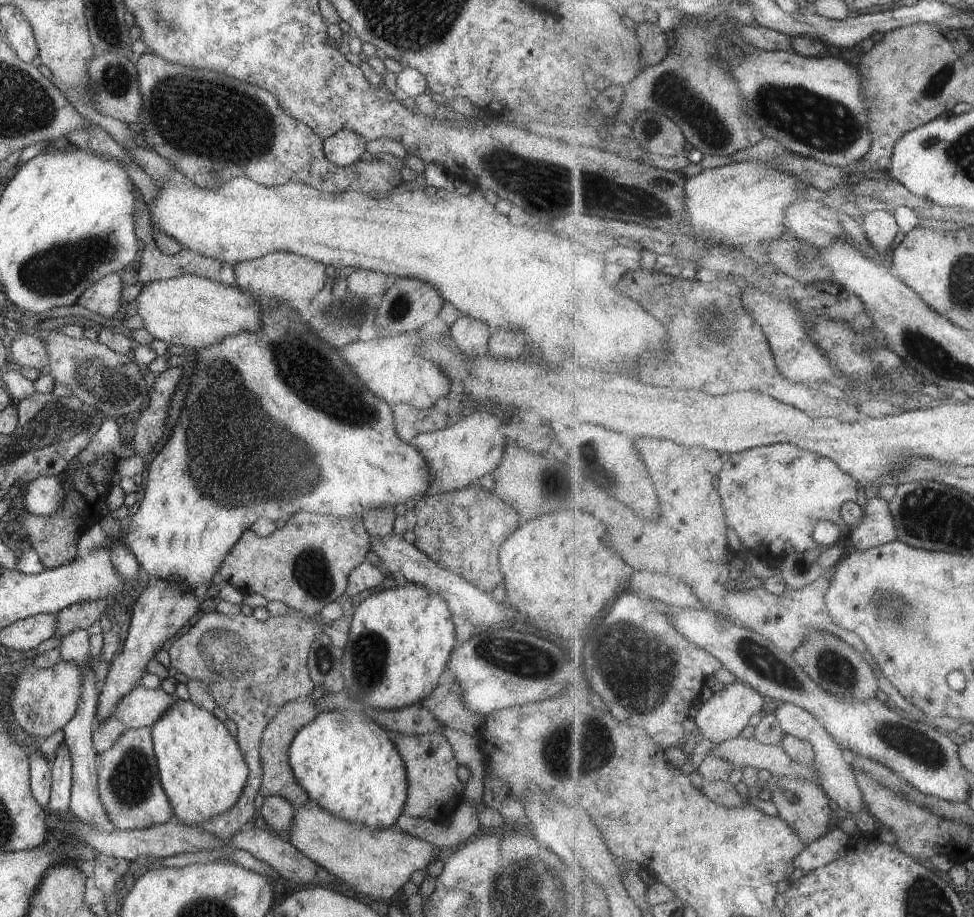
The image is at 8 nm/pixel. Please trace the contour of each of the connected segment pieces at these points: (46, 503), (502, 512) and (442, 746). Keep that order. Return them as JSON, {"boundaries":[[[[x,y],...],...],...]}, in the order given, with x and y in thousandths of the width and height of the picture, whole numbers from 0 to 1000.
{"boundaries":[[[[36,520],[24,528],[21,552],[35,562],[51,562],[65,542],[61,521]]],[[[489,527],[474,533],[454,538],[439,538],[426,547],[424,561],[428,568],[423,576],[426,583],[425,594],[450,618],[472,628],[476,634],[490,639],[496,646],[503,646],[515,635],[515,626],[511,618],[511,600],[514,590],[533,574],[532,559],[527,552],[512,545],[503,535]]],[[[399,798],[401,809],[416,836],[417,869],[413,887],[419,891],[432,891],[448,897],[460,897],[461,890],[475,872],[476,855],[468,845],[471,836],[460,807],[453,800],[415,802]]]]}

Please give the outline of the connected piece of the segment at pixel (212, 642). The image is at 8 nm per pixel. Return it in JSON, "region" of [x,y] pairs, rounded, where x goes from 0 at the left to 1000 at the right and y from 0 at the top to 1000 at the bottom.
{"region":[[[299,665],[285,673],[276,671],[272,676],[264,676],[260,671],[253,672],[247,667],[235,674],[231,674],[223,667],[216,667],[203,674],[202,678],[190,691],[184,694],[172,706],[175,726],[180,728],[181,733],[190,735],[192,740],[205,743],[216,755],[222,770],[228,772],[231,781],[241,787],[243,798],[241,798],[240,806],[249,823],[252,833],[255,835],[254,851],[241,877],[236,882],[217,891],[215,895],[207,899],[207,903],[216,911],[223,913],[227,920],[242,906],[256,900],[258,895],[260,883],[266,877],[265,859],[269,847],[266,815],[270,795],[289,769],[305,760],[318,759],[322,748],[314,727],[314,718],[318,702],[332,688],[333,682],[329,678],[326,671],[315,673]]]}

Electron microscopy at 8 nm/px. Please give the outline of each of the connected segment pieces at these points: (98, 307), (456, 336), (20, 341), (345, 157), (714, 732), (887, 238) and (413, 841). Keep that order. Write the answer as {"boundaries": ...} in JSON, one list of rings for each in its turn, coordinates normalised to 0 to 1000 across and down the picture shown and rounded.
{"boundaries":[[[[112,298],[92,310],[91,314],[79,324],[78,330],[103,347],[120,346],[125,315],[122,301],[119,298]]],[[[472,344],[462,356],[462,369],[474,387],[488,389],[500,385],[503,358],[496,350]]],[[[37,362],[21,363],[9,377],[11,393],[17,399],[31,399],[40,402],[49,397],[49,386],[41,364]]],[[[347,142],[331,155],[334,172],[347,182],[356,181],[376,170],[376,153],[359,142]]],[[[759,742],[744,748],[719,769],[713,782],[715,795],[713,800],[717,807],[726,806],[735,812],[757,805],[767,794],[771,781],[782,780],[785,766],[783,760],[781,756],[776,756],[768,746]]],[[[896,230],[884,239],[892,264],[909,279],[915,278],[919,260],[923,255],[923,244],[912,230]]],[[[323,876],[302,883],[302,893],[293,911],[297,918],[317,938],[385,981],[399,979],[426,949],[436,949],[438,942],[455,935],[450,924],[408,905],[405,900],[383,904],[361,895],[344,892]]]]}

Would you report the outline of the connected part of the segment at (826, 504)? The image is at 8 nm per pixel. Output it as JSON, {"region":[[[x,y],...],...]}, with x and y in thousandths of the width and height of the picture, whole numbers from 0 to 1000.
{"region":[[[800,483],[797,485],[785,485],[775,487],[760,494],[749,496],[743,503],[743,509],[737,517],[738,537],[740,537],[743,559],[748,576],[759,585],[764,600],[773,602],[780,611],[787,615],[794,611],[798,615],[808,605],[837,600],[840,597],[836,588],[835,578],[841,567],[853,567],[860,571],[866,579],[871,579],[866,574],[863,554],[870,547],[880,547],[882,544],[882,530],[878,532],[876,519],[859,510],[859,506],[847,497],[833,495],[822,491],[814,483]]]}

